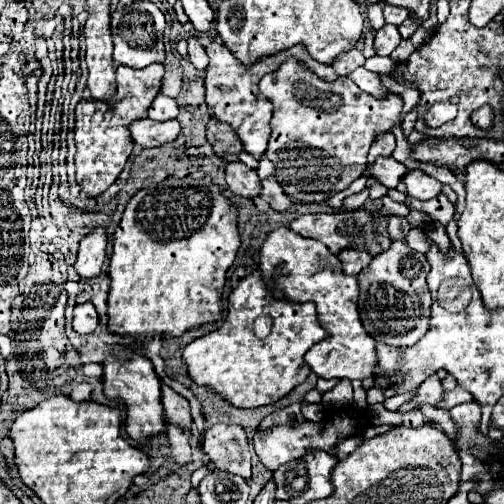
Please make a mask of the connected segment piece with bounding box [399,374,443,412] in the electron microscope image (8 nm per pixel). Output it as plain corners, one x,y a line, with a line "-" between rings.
433,374
433,376
429,376
421,386
419,386
419,392
417,392
417,396
413,398
413,400
409,400
409,402
405,402
401,408
399,408
399,412
409,412
409,410
417,410
419,406
423,404
427,404
433,407
442,400
443,398
443,388
441,384
441,380
437,378
437,374

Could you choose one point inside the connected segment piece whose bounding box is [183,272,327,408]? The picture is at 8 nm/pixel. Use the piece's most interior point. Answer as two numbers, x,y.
247,372

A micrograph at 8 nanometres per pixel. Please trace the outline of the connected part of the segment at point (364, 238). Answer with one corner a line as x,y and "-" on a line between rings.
355,210
355,212
335,212
335,214
305,214
291,222
291,230
301,234
303,238
313,238
323,242
329,252
339,254
345,248
353,250
373,250
373,256
381,252
379,242
375,240
377,234
377,214
369,214
367,210

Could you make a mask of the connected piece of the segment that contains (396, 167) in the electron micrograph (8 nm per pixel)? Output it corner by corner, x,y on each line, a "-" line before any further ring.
389,156
389,158
377,158
371,166
367,166
363,176
375,178
385,188
395,188
401,182
405,170
407,168
401,162
397,162
393,156

